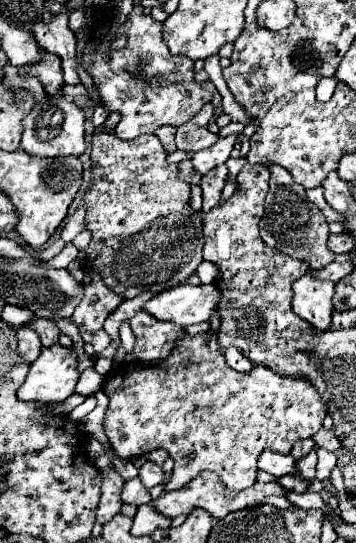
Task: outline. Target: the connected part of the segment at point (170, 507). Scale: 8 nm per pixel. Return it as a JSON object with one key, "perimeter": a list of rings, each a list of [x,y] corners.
{"perimeter":[[[201,472],[197,474],[189,484],[185,484],[183,488],[179,490],[173,490],[173,492],[163,492],[157,500],[153,500],[153,506],[155,510],[159,510],[161,514],[169,516],[169,518],[175,518],[179,514],[189,514],[193,508],[205,508],[213,518],[221,520],[225,518],[229,512],[235,512],[235,510],[241,510],[241,508],[249,508],[249,506],[255,506],[259,504],[263,498],[267,496],[285,496],[289,490],[285,490],[279,482],[269,482],[269,484],[259,484],[255,482],[255,486],[249,486],[241,492],[235,492],[235,490],[229,490],[221,478],[217,478],[217,474],[213,472]]]}

